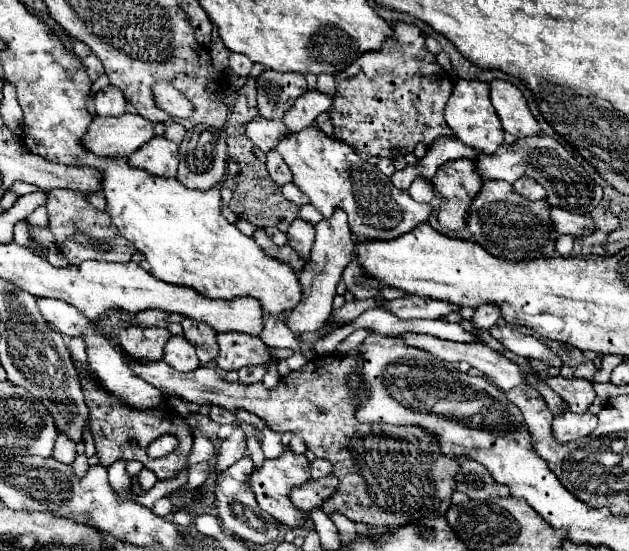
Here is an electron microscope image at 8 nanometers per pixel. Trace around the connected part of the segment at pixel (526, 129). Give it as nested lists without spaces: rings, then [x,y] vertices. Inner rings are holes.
[[[494,80],[490,84],[490,88],[492,88],[490,90],[492,104],[496,108],[496,114],[500,118],[502,128],[508,134],[512,134],[516,138],[540,134],[540,126],[538,126],[536,118],[530,114],[522,92],[514,84]]]

